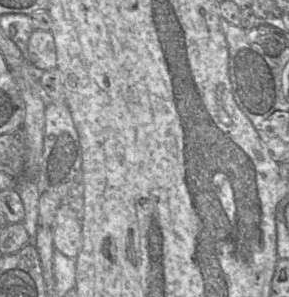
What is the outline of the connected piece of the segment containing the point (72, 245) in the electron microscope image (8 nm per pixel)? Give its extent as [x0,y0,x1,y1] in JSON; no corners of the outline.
[51,203,82,260]

